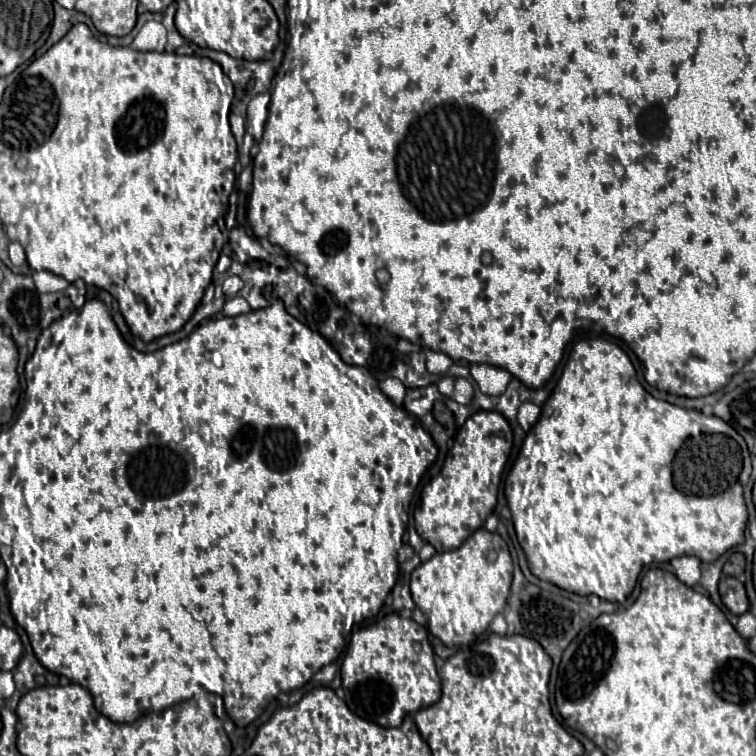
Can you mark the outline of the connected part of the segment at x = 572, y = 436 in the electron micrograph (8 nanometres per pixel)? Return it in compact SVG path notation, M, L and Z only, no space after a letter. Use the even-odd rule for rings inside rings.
M583 339L575 343L575 347L571 349L555 391L547 399L545 409L541 409L539 421L533 425L531 433L527 433L523 441L521 453L505 479L505 497L511 509L511 515L513 515L519 545L525 551L529 569L535 577L539 577L541 581L549 581L565 591L583 595L583 597L597 595L607 601L625 603L625 599L629 597L629 593L633 591L637 583L637 577L643 565L653 563L653 561L671 561L673 557L681 557L681 555L695 555L701 561L711 563L717 557L721 557L727 549L745 541L747 505L743 499L743 481L750 479L750 475L751 457L747 451L747 443L743 437L739 437L739 433L729 423L725 423L723 419L717 419L715 415L707 417L699 411L683 409L683 407L651 397L637 381L637 373L627 353L621 347L605 339Z

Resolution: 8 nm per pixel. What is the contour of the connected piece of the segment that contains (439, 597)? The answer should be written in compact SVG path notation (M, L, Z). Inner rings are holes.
M477 529L459 549L437 553L429 561L421 563L411 573L411 595L415 605L427 617L427 625L433 637L439 637L447 647L467 645L483 635L491 623L491 619L503 611L507 597L509 597L509 573L513 575L513 563L507 549L507 543L497 535L485 529Z

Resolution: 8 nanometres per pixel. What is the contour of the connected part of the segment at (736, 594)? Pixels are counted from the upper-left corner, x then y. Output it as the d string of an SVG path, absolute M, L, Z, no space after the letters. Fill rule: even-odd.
M729 575L721 577L719 595L721 595L723 605L735 615L743 615L749 609L749 599L747 599L745 585L735 577L729 577Z

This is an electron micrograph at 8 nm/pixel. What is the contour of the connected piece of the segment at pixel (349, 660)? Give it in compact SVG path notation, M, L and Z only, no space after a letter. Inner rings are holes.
M399 613L385 615L373 625L363 627L361 631L353 633L343 665L341 665L341 677L343 677L343 691L345 691L347 707L361 719L377 723L381 727L399 727L405 715L415 713L423 707L429 707L437 703L441 697L441 679L435 669L433 649L429 645L427 629L415 623L413 619L401 617Z

